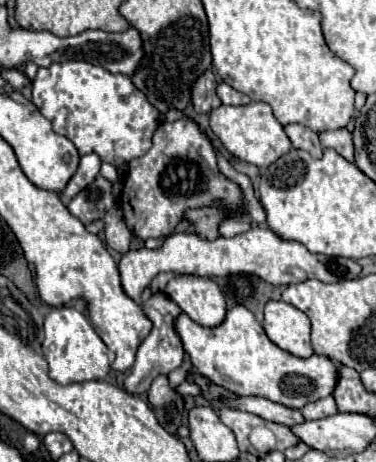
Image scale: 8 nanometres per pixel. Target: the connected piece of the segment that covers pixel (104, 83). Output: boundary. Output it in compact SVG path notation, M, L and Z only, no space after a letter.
M61 62L39 68L33 80L33 104L53 124L53 130L67 136L79 154L97 154L113 166L127 164L151 148L159 112L147 102L133 82L123 74L111 74L89 62Z

